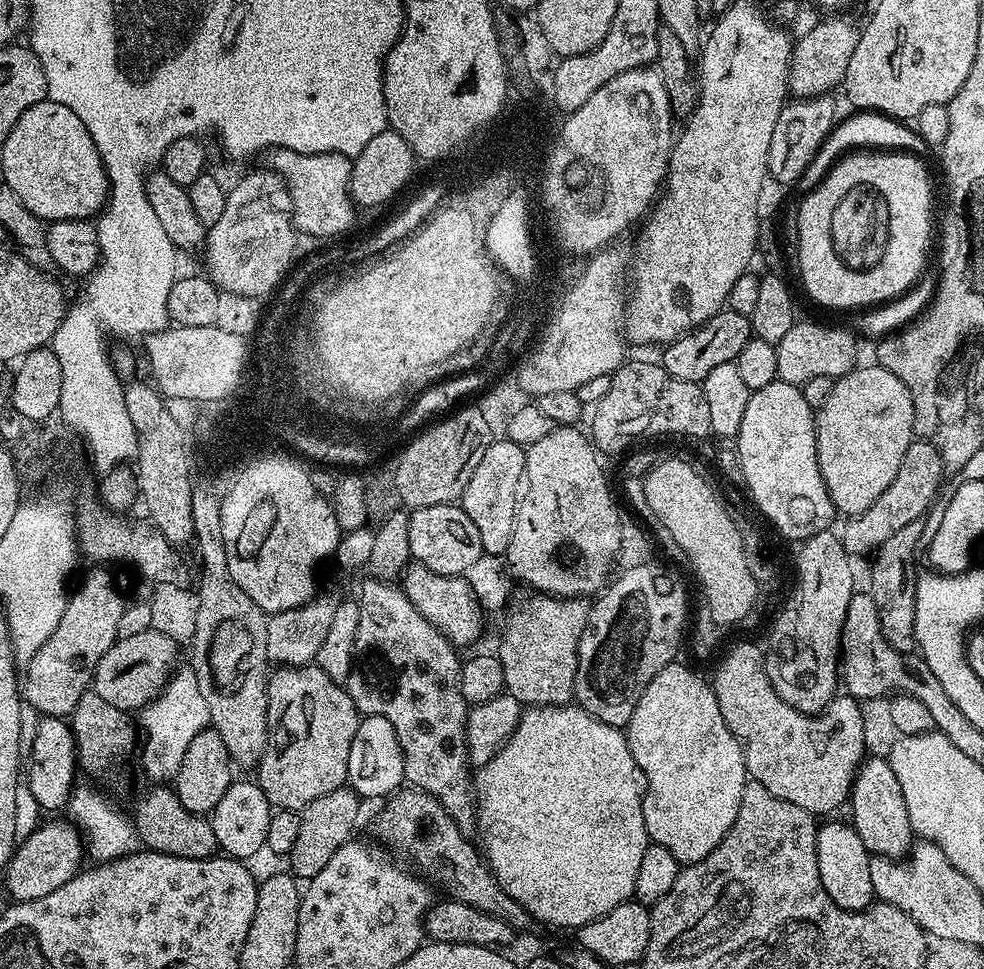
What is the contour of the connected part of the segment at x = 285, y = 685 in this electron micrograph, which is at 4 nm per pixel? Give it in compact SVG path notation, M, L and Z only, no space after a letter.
M280 666L275 671L267 677L268 737L265 750L255 769L257 770L255 779L273 809L299 810L310 806L314 798L322 798L322 794L330 794L330 790L338 790L347 785L350 742L354 742L354 734L358 730L362 717L357 712L347 687L343 683L332 680L321 668Z

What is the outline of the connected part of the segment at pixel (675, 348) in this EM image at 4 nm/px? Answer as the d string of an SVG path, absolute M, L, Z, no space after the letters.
M725 310L714 314L714 318L682 334L677 340L671 340L663 349L662 363L666 374L674 374L674 378L682 378L682 382L703 385L710 370L736 361L738 354L742 354L742 346L746 346L746 342L750 339L753 339L751 319L737 312Z

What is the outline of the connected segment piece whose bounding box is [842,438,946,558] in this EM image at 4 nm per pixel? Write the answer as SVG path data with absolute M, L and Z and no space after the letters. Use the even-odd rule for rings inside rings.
M919 438L913 439L911 446L906 450L906 458L902 458L902 466L898 466L898 475L894 482L886 486L886 491L870 510L866 510L860 516L851 517L842 531L844 550L849 557L871 557L886 542L886 538L894 538L902 526L910 526L910 522L924 520L932 503L941 495L940 483L946 477L946 469L940 452L930 442Z

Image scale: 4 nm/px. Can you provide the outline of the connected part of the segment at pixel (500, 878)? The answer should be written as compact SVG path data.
M575 703L558 706L525 707L520 713L520 721L511 738L505 742L479 769L474 776L474 799L476 805L476 826L482 855L488 862L496 881L541 925L553 924L556 928L575 930L586 926L586 922L594 922L594 918L602 918L602 914L610 914L614 906L625 904L636 895L638 882L638 866L642 862L642 854L646 854L648 831L644 825L644 793L648 790L646 774L634 762L634 754L628 745L627 735L621 729L610 726L598 718L594 718L586 709Z

